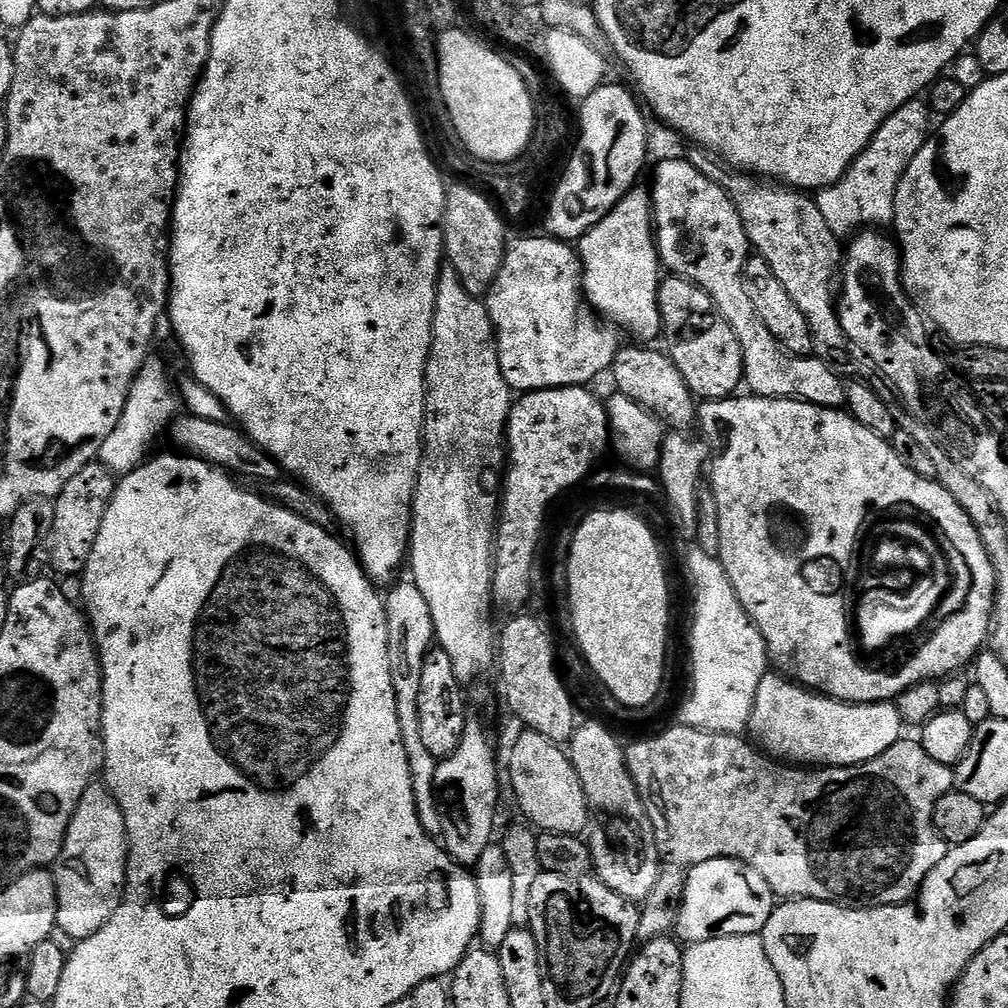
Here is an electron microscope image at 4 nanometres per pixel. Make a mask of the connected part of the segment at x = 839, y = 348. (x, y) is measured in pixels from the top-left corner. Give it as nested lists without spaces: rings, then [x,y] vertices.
[[[699,146],[689,149],[686,159],[699,172],[723,187],[742,218],[742,226],[755,255],[770,262],[770,270],[774,270],[778,282],[786,286],[786,294],[790,294],[798,310],[806,314],[806,322],[810,322],[815,359],[830,366],[841,378],[868,378],[868,375],[873,375],[872,365],[853,351],[848,335],[840,325],[834,292],[832,296],[832,279],[835,276],[837,279],[838,269],[842,264],[842,240],[832,233],[830,226],[826,226],[826,218],[822,218],[822,210],[818,210],[815,199],[803,191],[775,184],[749,173],[725,174],[726,170],[719,161],[705,149]]]

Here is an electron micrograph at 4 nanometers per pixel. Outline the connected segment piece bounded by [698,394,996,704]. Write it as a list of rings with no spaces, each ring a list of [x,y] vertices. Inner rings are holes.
[[[740,394],[735,398],[710,400],[701,403],[698,408],[698,428],[699,424],[701,430],[705,432],[703,435],[706,437],[707,443],[714,449],[714,455],[710,460],[710,476],[712,472],[712,496],[716,499],[714,515],[721,536],[721,550],[718,559],[734,586],[734,594],[738,594],[738,602],[742,602],[746,614],[762,634],[762,638],[768,647],[768,659],[773,669],[779,670],[785,677],[791,678],[795,683],[817,694],[823,694],[834,700],[842,700],[846,704],[883,704],[895,701],[896,697],[913,688],[916,684],[916,676],[921,676],[925,682],[936,682],[941,678],[959,673],[963,669],[960,668],[963,664],[971,665],[975,661],[990,636],[990,617],[993,615],[996,599],[996,571],[982,546],[982,538],[978,534],[974,522],[970,522],[970,518],[958,506],[958,502],[948,498],[948,494],[941,484],[937,484],[935,480],[927,480],[918,474],[914,474],[914,470],[910,470],[910,466],[906,466],[906,462],[902,462],[902,458],[898,458],[898,454],[892,449],[891,443],[885,437],[866,430],[866,426],[862,426],[847,411],[839,408],[823,408],[817,404],[808,404],[804,400],[771,400],[765,396]],[[897,501],[908,501],[909,504],[915,504],[917,508],[923,508],[924,511],[932,513],[932,516],[938,520],[938,528],[932,528],[926,534],[926,538],[930,542],[934,542],[938,538],[938,530],[948,532],[949,539],[952,539],[952,543],[956,544],[966,564],[971,565],[974,574],[974,587],[969,606],[964,608],[964,613],[960,616],[951,616],[948,620],[942,620],[939,635],[935,635],[927,643],[924,652],[916,660],[913,660],[904,672],[894,677],[892,675],[877,676],[864,671],[864,668],[856,664],[858,662],[858,644],[854,640],[852,608],[858,608],[860,598],[875,595],[875,592],[900,592],[900,590],[912,590],[914,592],[924,582],[930,582],[930,580],[938,578],[938,576],[934,576],[936,572],[932,572],[934,562],[929,563],[924,560],[926,559],[926,548],[922,546],[922,540],[902,536],[902,534],[896,534],[896,532],[892,532],[890,536],[882,534],[882,530],[886,528],[882,524],[882,506],[897,504]]]

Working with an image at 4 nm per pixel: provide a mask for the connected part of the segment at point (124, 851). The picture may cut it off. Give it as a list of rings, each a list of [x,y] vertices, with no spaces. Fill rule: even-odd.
[[[93,782],[82,794],[74,818],[66,830],[60,859],[54,865],[56,878],[56,926],[72,939],[72,942],[86,940],[106,926],[108,919],[115,916],[128,878],[128,835],[122,810],[116,799],[103,783]]]

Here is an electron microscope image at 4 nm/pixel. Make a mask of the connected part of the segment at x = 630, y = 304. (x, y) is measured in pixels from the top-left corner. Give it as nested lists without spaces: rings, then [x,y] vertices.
[[[637,186],[620,199],[598,222],[578,241],[578,255],[582,269],[582,292],[590,303],[591,311],[599,314],[605,321],[619,326],[625,333],[633,332],[637,341],[652,342],[661,335],[660,307],[658,290],[662,279],[660,255],[656,252],[656,233],[652,223],[652,198],[647,187]]]

